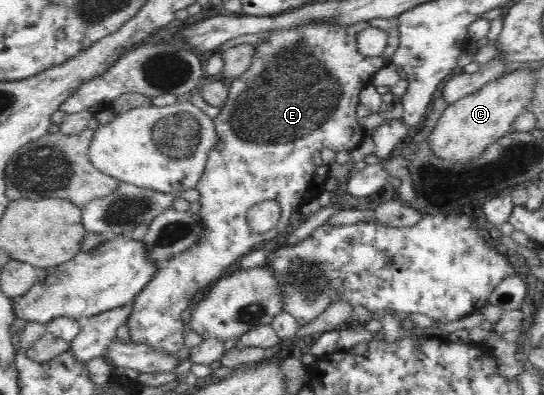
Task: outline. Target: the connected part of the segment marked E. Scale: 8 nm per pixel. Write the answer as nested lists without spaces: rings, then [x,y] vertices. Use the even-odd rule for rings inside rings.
[[[396,17],[394,19],[373,19],[356,25],[351,25],[350,27],[311,23],[306,26],[303,25],[289,29],[288,31],[273,31],[263,34],[263,36],[266,39],[262,44],[255,46],[255,52],[257,52],[257,54],[255,55],[255,58],[253,59],[253,62],[248,70],[246,70],[244,74],[240,74],[238,78],[228,82],[228,98],[226,98],[226,102],[220,110],[220,115],[214,119],[216,133],[219,137],[218,142],[216,142],[216,146],[212,148],[212,152],[210,152],[210,156],[208,156],[206,170],[204,170],[204,174],[202,174],[200,182],[196,184],[196,189],[200,191],[201,208],[199,209],[199,213],[200,221],[202,221],[202,236],[200,236],[200,238],[194,242],[194,246],[190,246],[190,248],[184,250],[182,254],[174,256],[174,258],[171,258],[166,265],[158,268],[156,275],[152,276],[152,280],[146,284],[146,286],[142,289],[142,292],[139,292],[138,296],[133,300],[133,308],[127,320],[126,325],[129,330],[131,342],[136,344],[144,344],[144,342],[146,342],[148,346],[153,346],[153,348],[156,350],[163,350],[166,354],[169,354],[169,356],[177,356],[180,349],[184,348],[184,331],[186,331],[186,329],[184,328],[184,324],[182,324],[180,319],[182,312],[184,312],[186,308],[191,308],[193,302],[199,298],[200,293],[210,286],[210,284],[226,277],[228,275],[228,270],[232,268],[236,262],[240,262],[243,256],[252,252],[251,249],[253,246],[258,245],[260,242],[262,242],[262,240],[270,240],[270,238],[278,236],[278,234],[290,224],[288,221],[290,215],[293,212],[300,211],[300,208],[306,204],[309,199],[317,197],[323,190],[324,184],[328,179],[329,165],[324,165],[324,162],[320,157],[320,152],[322,152],[324,148],[333,150],[336,153],[340,150],[348,150],[350,148],[354,150],[360,146],[362,142],[364,142],[365,138],[367,138],[369,133],[362,126],[360,126],[360,118],[357,116],[356,112],[356,106],[358,106],[360,102],[360,100],[358,100],[358,95],[360,94],[362,88],[366,88],[366,86],[372,83],[372,78],[376,73],[378,73],[378,70],[392,64],[391,60],[394,56],[394,52],[396,52],[398,49],[400,41],[399,23]],[[371,27],[384,30],[384,32],[388,33],[388,46],[386,46],[386,50],[384,50],[384,54],[382,54],[382,56],[363,57],[363,55],[358,51],[358,34]],[[264,200],[275,200],[278,202],[281,208],[281,217],[278,224],[274,228],[271,228],[264,234],[260,234],[252,230],[252,227],[246,220],[246,214],[249,208],[252,208],[252,206]]]

